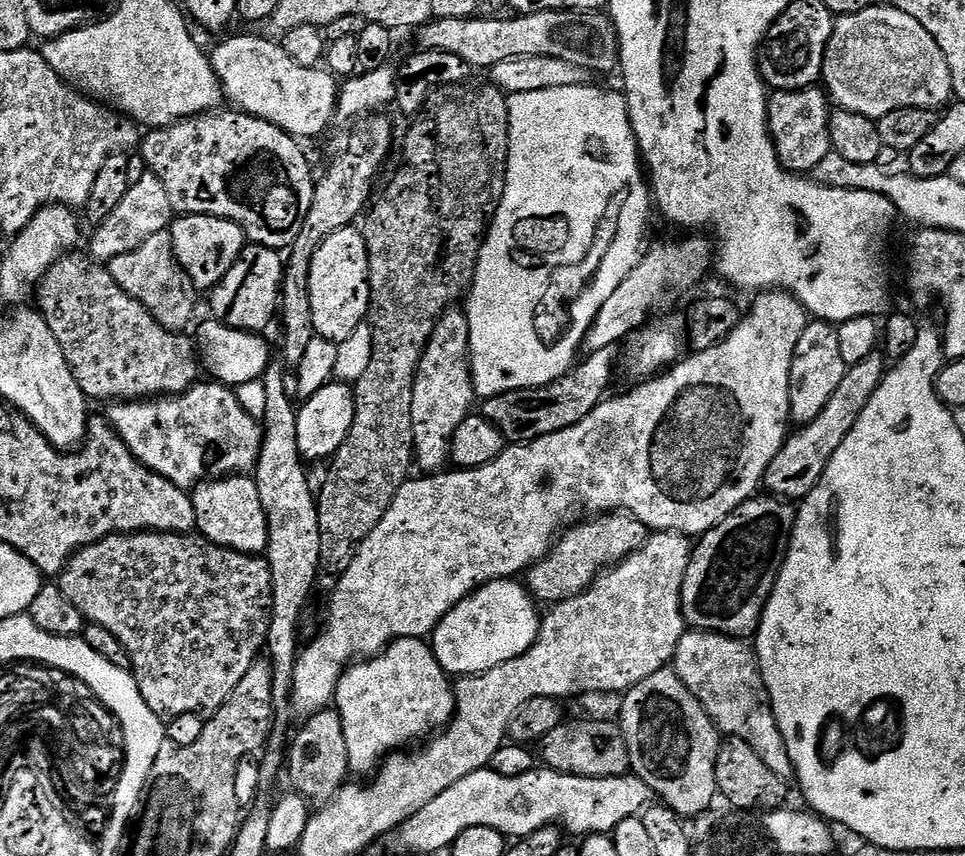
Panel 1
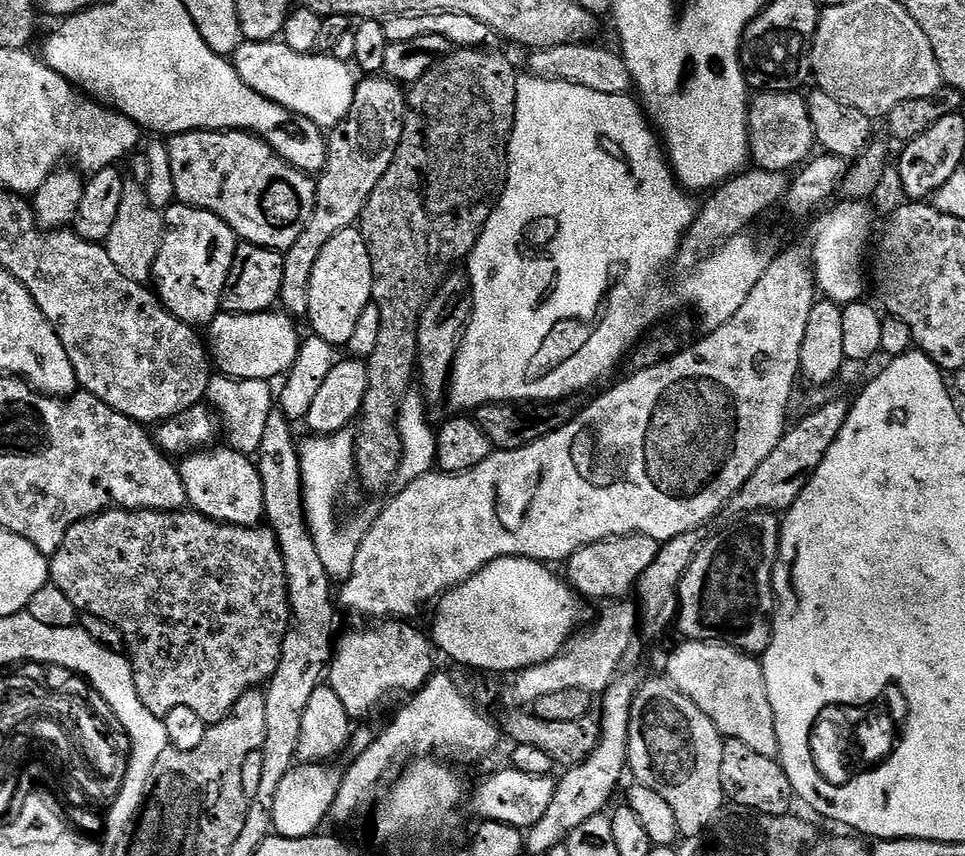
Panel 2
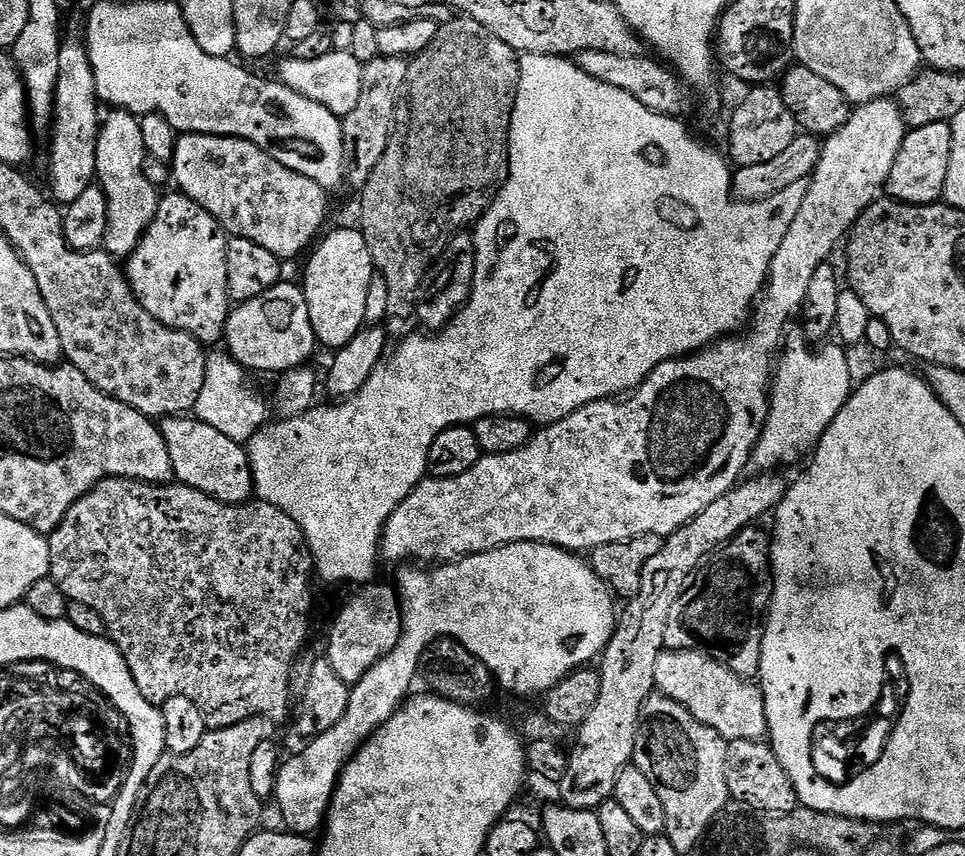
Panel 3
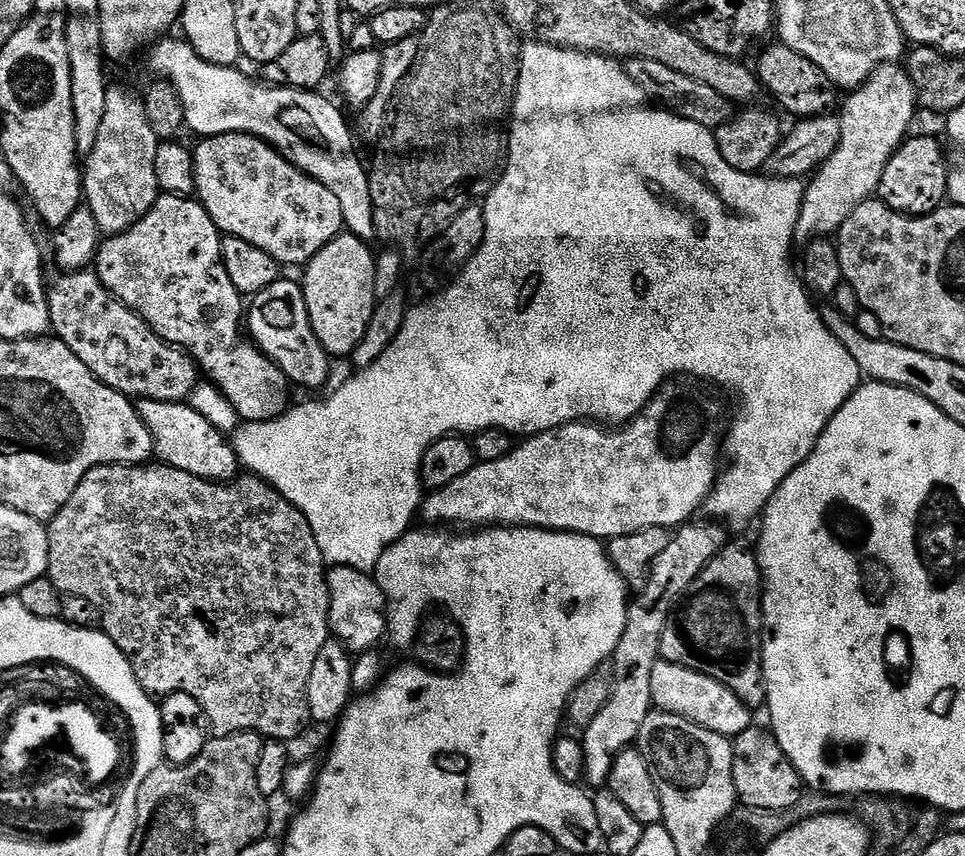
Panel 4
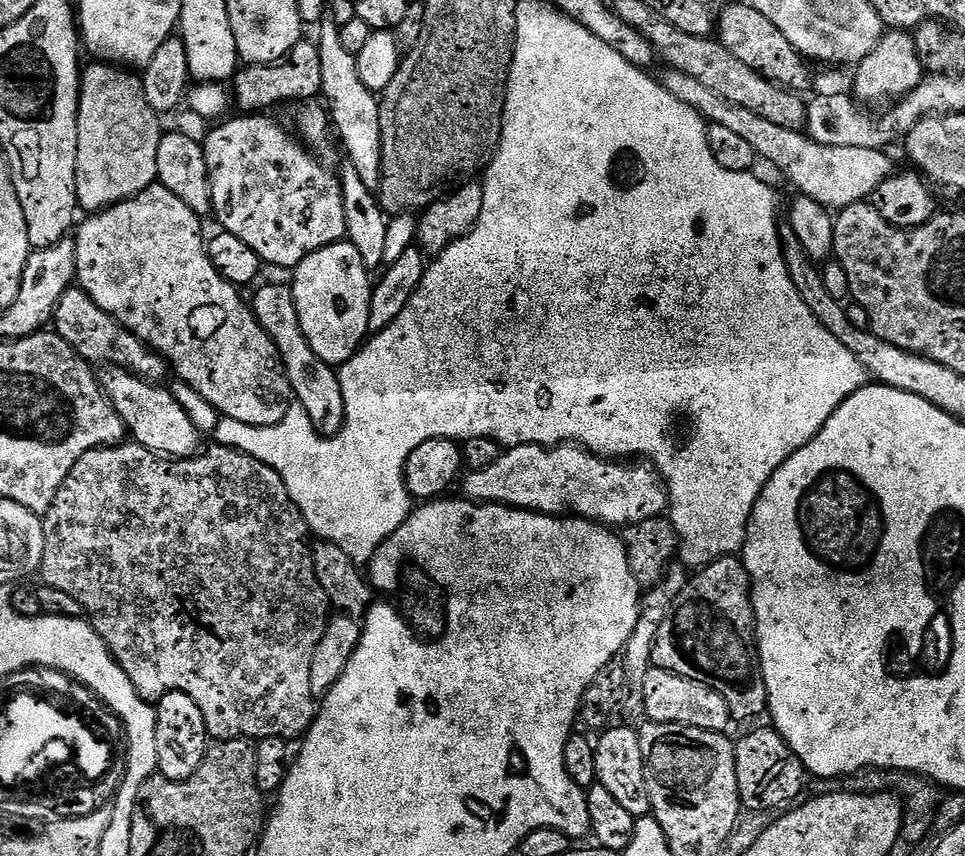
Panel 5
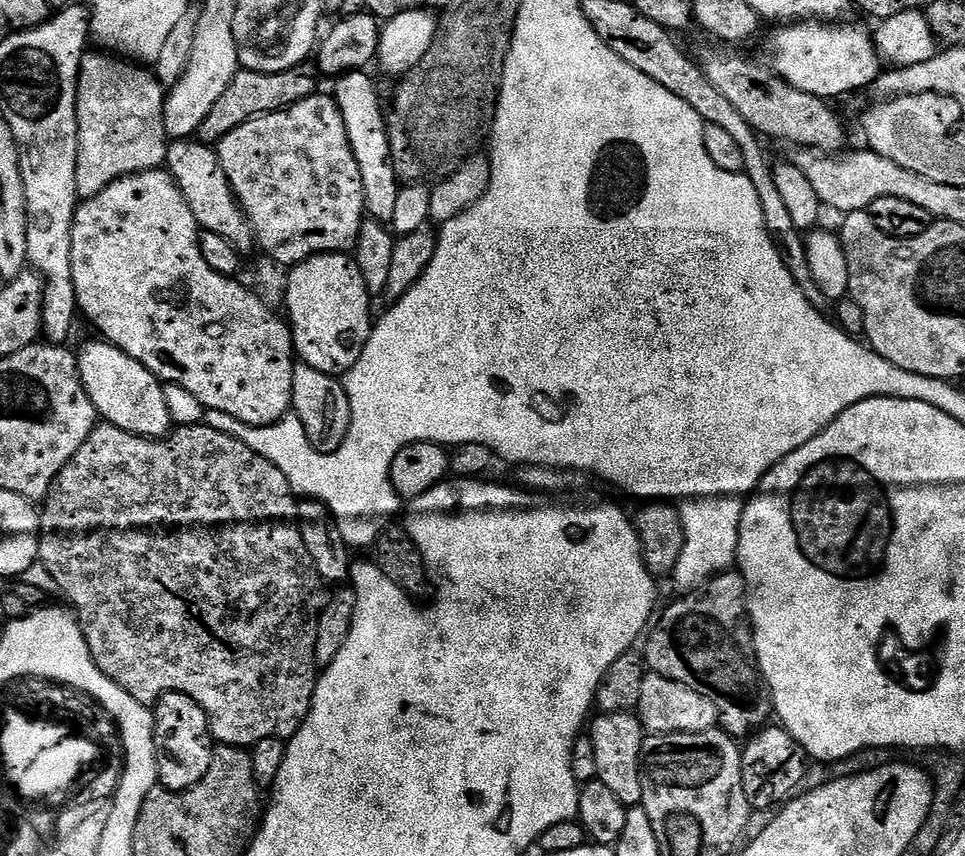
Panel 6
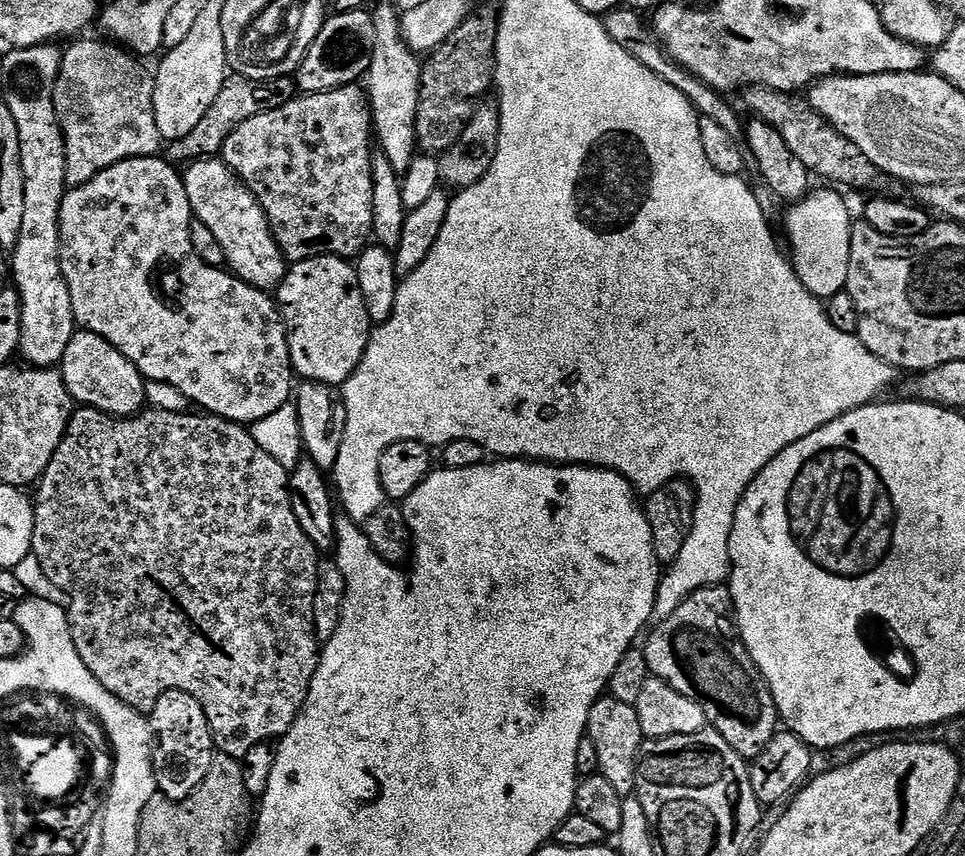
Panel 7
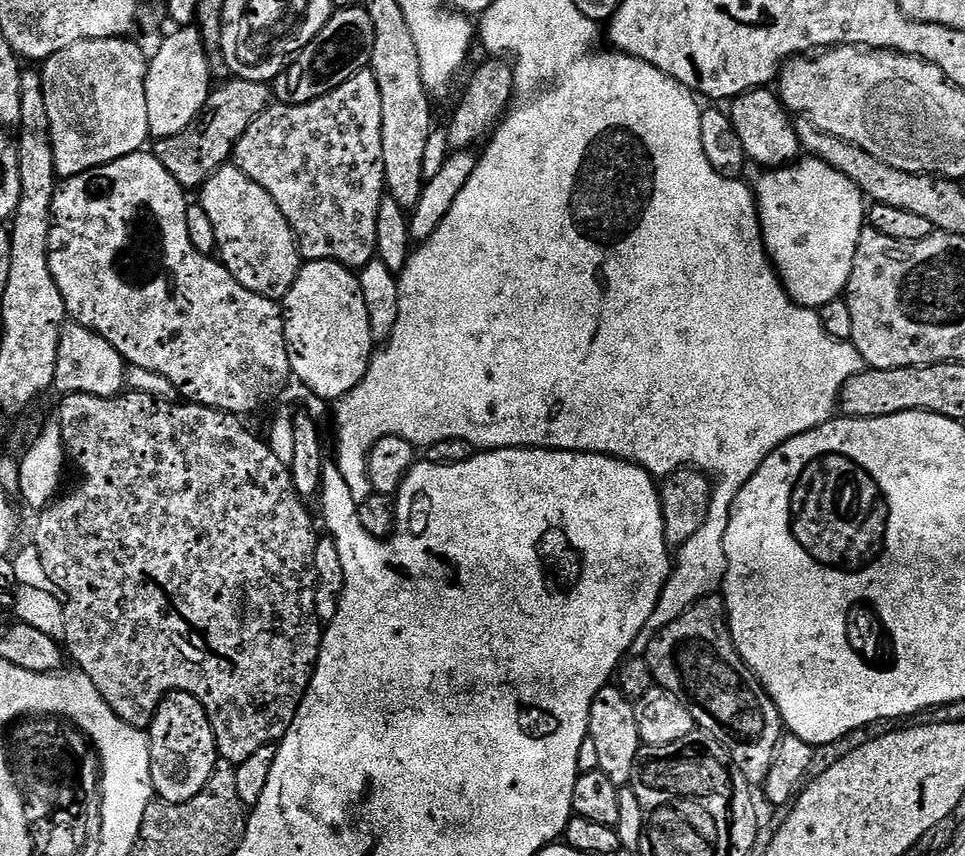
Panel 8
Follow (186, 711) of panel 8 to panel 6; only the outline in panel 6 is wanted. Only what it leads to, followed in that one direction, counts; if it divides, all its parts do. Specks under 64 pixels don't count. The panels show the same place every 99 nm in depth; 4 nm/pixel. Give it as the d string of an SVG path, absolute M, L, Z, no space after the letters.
M167 692L154 705L152 737L156 743L156 775L163 787L171 792L184 792L194 786L210 770L214 751L212 731L208 729L208 716L186 694Z

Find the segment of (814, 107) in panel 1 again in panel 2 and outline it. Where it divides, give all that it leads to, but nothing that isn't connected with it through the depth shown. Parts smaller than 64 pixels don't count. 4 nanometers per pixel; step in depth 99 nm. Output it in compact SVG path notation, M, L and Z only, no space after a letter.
M799 91L756 92L748 106L748 150L755 167L767 172L796 170L813 155L817 147L814 126L810 126L807 99Z

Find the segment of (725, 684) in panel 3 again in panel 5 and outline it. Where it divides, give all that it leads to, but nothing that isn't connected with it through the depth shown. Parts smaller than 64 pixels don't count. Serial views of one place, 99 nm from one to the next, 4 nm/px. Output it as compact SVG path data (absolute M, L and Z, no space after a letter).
M652 666L643 673L640 684L640 692L644 695L644 712L649 716L652 724L684 724L687 722L693 728L701 728L707 732L727 733L728 723L734 720L731 710L726 706L726 702L712 688L707 688L702 682L694 682L682 678L673 672L667 672L661 668Z

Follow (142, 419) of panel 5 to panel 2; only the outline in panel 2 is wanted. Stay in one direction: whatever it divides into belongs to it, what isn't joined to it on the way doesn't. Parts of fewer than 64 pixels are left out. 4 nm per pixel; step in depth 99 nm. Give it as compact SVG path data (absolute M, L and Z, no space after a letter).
M229 446L212 450L196 450L179 461L189 507L220 523L257 527L263 521L265 495L255 461Z

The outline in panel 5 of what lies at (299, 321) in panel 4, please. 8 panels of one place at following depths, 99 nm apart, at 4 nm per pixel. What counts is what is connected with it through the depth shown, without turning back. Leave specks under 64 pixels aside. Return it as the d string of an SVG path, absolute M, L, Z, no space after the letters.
M268 284L265 288L259 288L255 289L256 297L250 300L250 307L260 321L260 327L276 343L276 348L284 359L284 372L288 375L293 397L308 416L309 425L321 437L336 435L344 427L344 399L337 369L322 362L310 350L300 329L291 287L284 285L283 288L280 284Z

